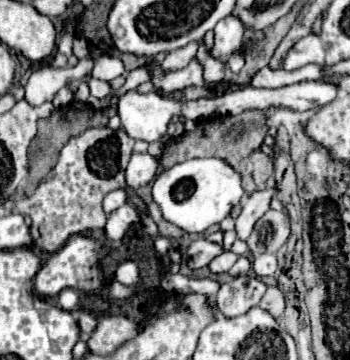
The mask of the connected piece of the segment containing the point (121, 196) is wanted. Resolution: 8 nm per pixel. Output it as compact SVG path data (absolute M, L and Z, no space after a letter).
M118 189L118 191L110 191L106 197L104 197L104 211L106 215L112 213L114 209L118 209L120 205L128 203L128 193L124 189Z

